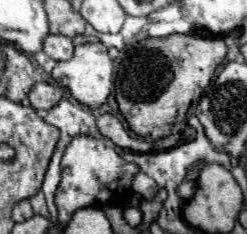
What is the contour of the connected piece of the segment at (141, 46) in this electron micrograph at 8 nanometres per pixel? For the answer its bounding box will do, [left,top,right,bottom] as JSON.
[115,34,227,136]

